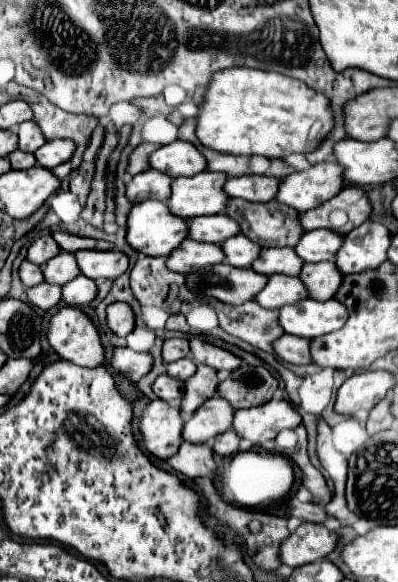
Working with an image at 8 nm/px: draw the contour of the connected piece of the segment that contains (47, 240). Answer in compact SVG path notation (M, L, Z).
M46 233L46 235L42 235L40 239L36 239L36 241L30 245L30 249L28 249L28 261L36 263L36 265L44 265L44 263L48 263L52 257L56 257L58 253L60 253L58 243L54 243L52 235Z

